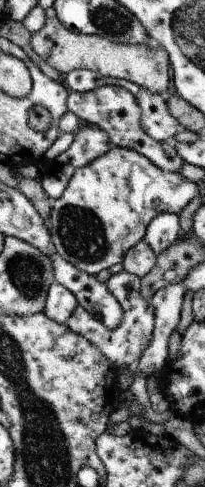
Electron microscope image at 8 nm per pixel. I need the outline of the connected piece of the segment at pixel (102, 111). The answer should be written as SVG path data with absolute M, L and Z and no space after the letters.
M109 84L96 90L77 93L70 91L68 109L79 118L81 124L98 127L105 131L111 143L120 148L129 148L143 154L159 169L180 172L185 163L176 152L171 142L158 142L149 137L140 126L141 110L135 98L126 89Z

